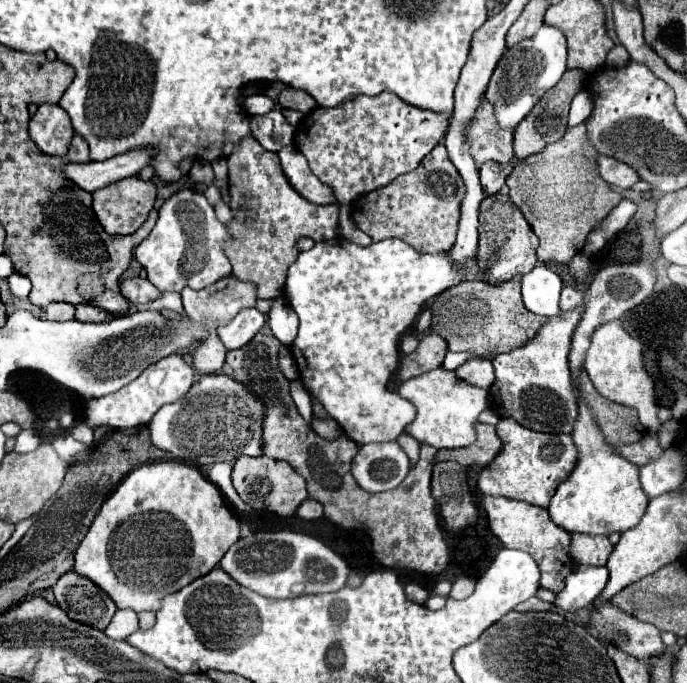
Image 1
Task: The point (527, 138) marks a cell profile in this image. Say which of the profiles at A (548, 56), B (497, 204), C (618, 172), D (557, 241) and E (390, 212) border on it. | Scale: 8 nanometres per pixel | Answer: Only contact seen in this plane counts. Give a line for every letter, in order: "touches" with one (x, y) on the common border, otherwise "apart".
A: touches (541, 98)
B: apart
C: apart
D: touches (545, 146)
E: apart

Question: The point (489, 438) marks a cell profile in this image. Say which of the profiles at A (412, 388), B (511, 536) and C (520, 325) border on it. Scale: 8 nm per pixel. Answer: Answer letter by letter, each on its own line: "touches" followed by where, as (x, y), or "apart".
A: touches (466, 445)
B: apart
C: apart

